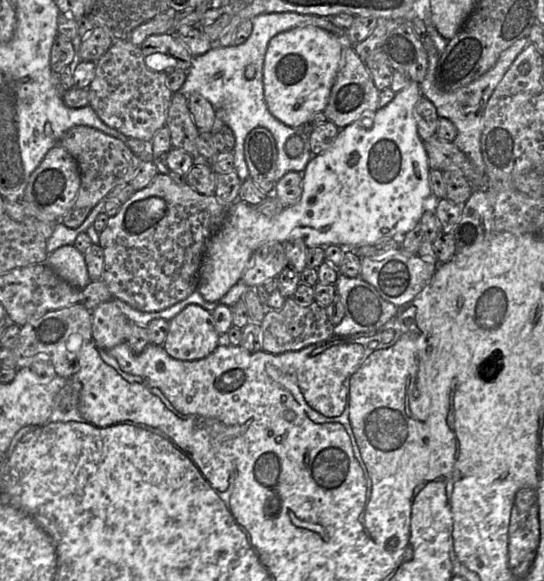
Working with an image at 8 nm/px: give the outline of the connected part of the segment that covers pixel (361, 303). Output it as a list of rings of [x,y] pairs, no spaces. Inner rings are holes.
[[[339,274],[335,288],[345,309],[342,321],[334,326],[336,336],[375,330],[400,312],[398,306],[382,298],[376,288],[360,276],[350,278]]]

